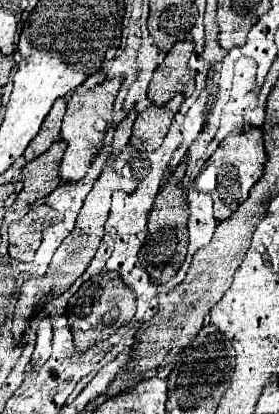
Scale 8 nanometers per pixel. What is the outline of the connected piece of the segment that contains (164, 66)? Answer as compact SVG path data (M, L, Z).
M191 40L177 42L165 56L165 60L157 66L153 72L151 84L149 84L149 100L157 104L165 104L175 94L191 96L195 88L195 78L189 70L189 56L193 52L195 44Z

